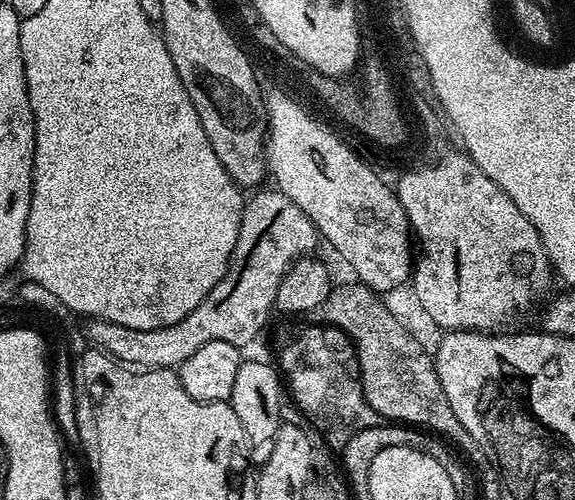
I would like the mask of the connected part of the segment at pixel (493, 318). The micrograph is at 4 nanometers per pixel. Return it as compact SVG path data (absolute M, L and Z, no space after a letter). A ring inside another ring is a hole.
M447 152L438 157L435 157L429 164L420 164L424 166L418 166L415 170L408 171L399 182L396 182L398 199L404 208L404 212L408 216L410 229L413 237L416 239L416 257L412 262L412 287L414 286L414 298L418 301L419 308L439 326L439 331L509 331L511 327L513 327L510 325L512 325L525 310L532 309L538 301L541 303L543 299L551 293L550 285L552 285L553 282L556 282L556 275L550 265L548 256L544 252L544 244L540 240L536 228L528 220L528 216L524 216L524 212L520 212L520 208L516 208L516 204L511 205L510 202L507 202L507 196L504 196L502 193L499 193L498 190L495 190L495 186L490 185L490 182L482 177L482 174L479 174L478 170L475 170L470 162L466 162L465 158L458 158L455 154Z

